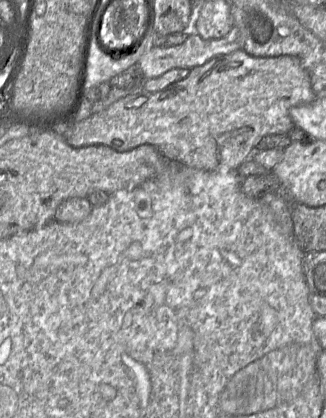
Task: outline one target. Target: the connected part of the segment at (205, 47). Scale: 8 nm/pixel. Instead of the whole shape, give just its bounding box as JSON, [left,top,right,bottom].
[137,25,244,79]

